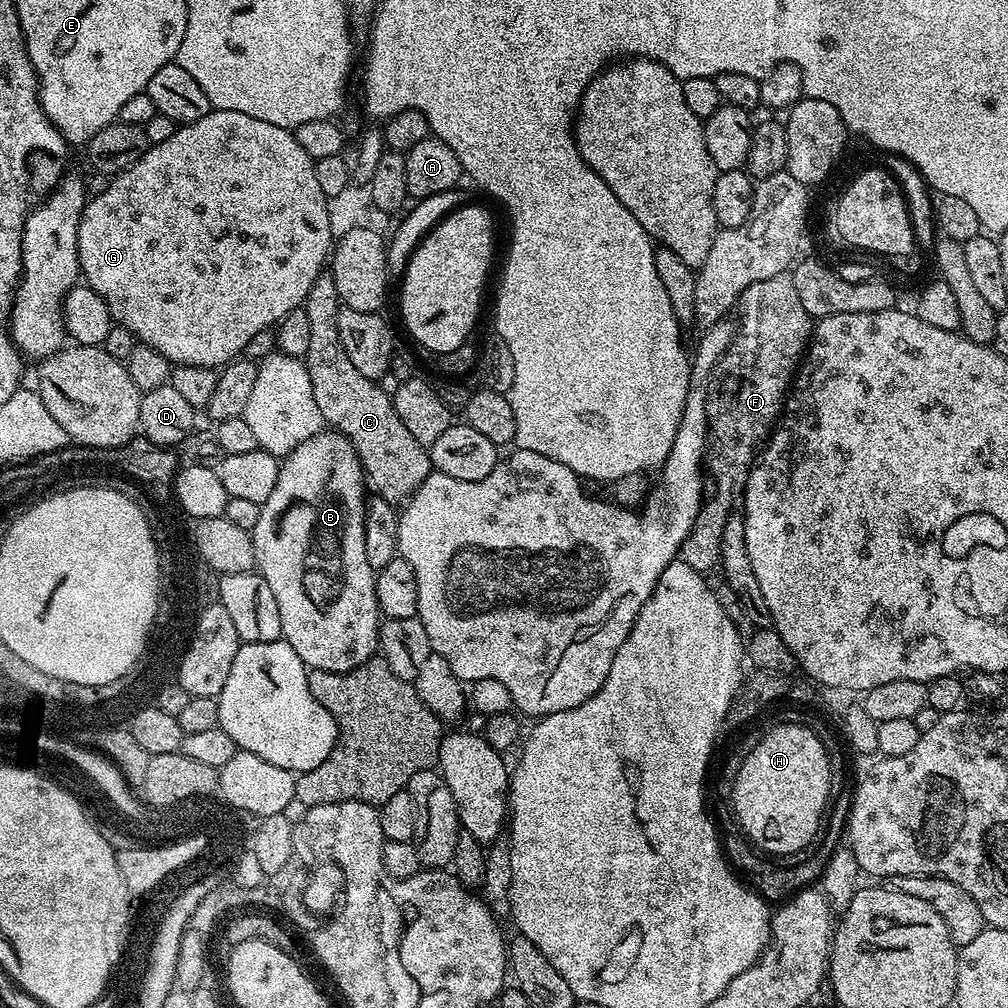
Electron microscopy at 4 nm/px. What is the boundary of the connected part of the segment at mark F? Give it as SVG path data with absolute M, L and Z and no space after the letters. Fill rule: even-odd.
M788 274L766 278L762 282L746 286L746 290L740 296L739 312L740 320L738 319L735 325L735 336L720 361L714 366L712 381L706 394L710 472L711 475L712 472L716 475L716 497L712 501L709 499L706 506L701 507L696 525L682 549L682 563L690 566L690 570L701 574L708 574L711 568L713 571L720 567L722 530L726 530L726 522L741 507L748 473L756 463L762 445L771 437L774 425L782 415L785 399L811 341L814 327L814 318L806 314L798 294L794 291L791 275Z

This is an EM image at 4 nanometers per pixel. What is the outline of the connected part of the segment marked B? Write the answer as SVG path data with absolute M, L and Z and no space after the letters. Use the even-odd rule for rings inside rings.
M321 430L316 436L302 442L293 452L283 457L278 482L274 482L274 491L271 492L270 498L266 498L266 502L260 505L258 526L254 526L252 531L256 568L260 576L266 578L266 583L269 584L270 590L274 593L274 598L278 601L278 614L282 618L281 637L294 650L294 654L298 654L298 658L302 658L302 662L309 669L317 668L327 672L349 672L358 666L362 666L377 655L382 617L378 606L378 598L376 597L376 572L370 566L370 562L366 562L365 503L366 477L354 446L338 431Z

